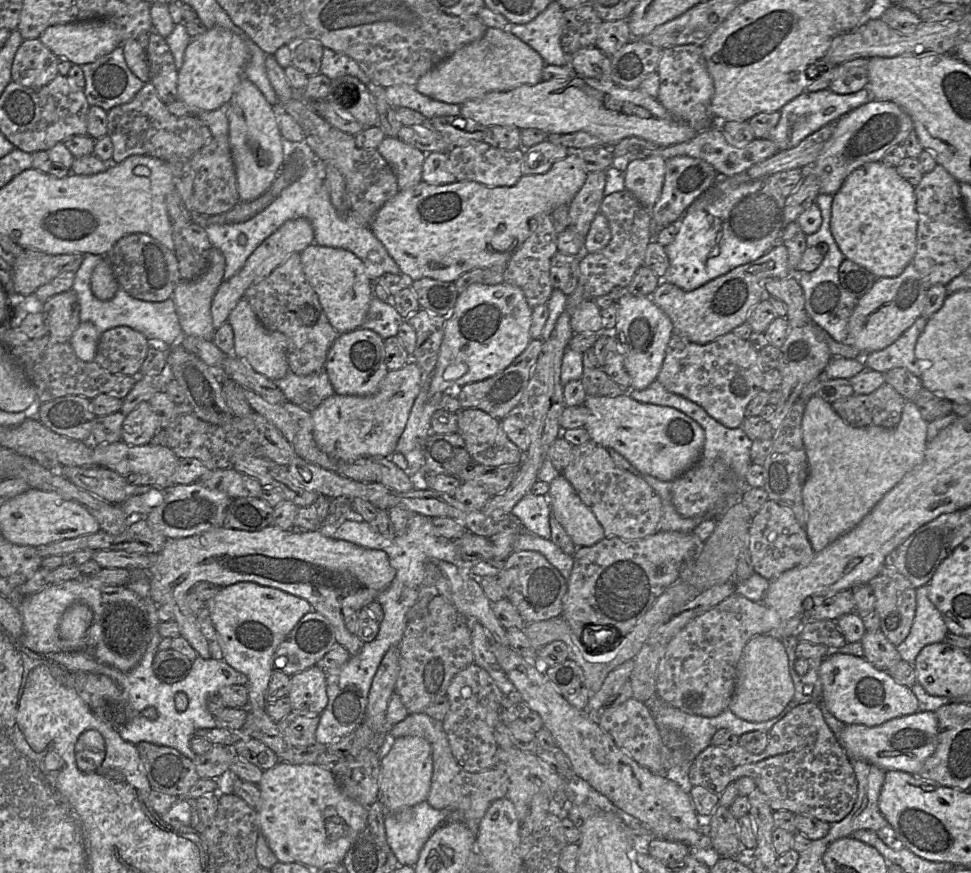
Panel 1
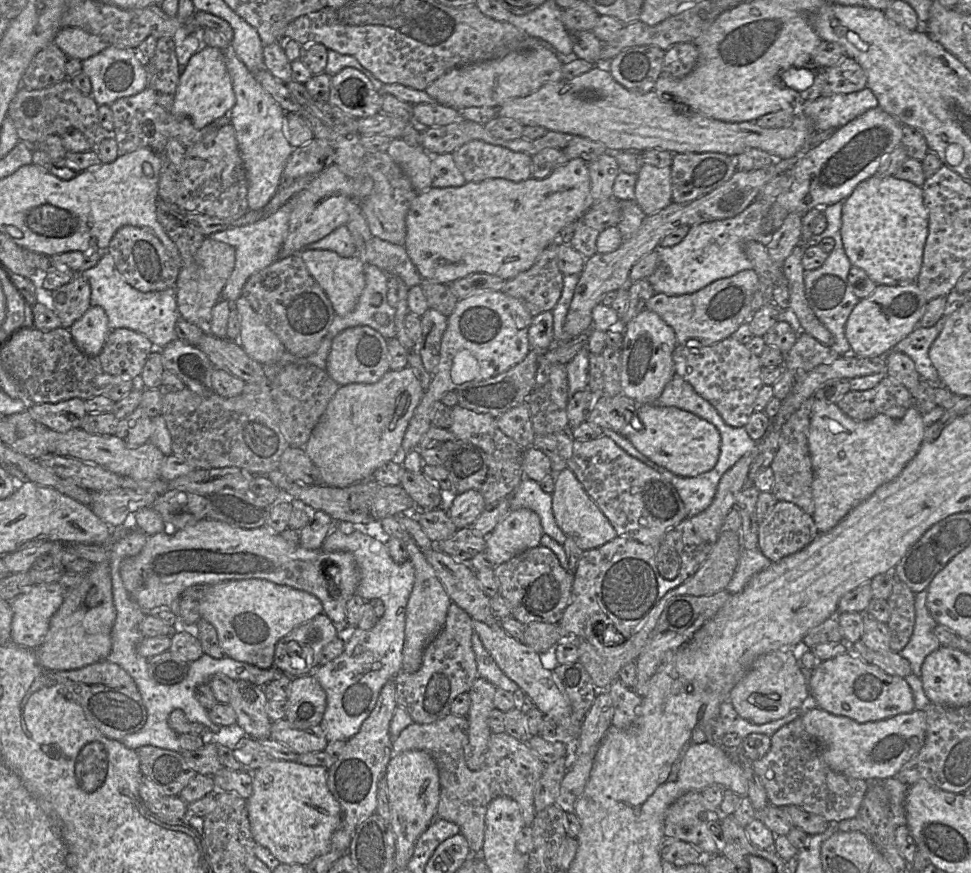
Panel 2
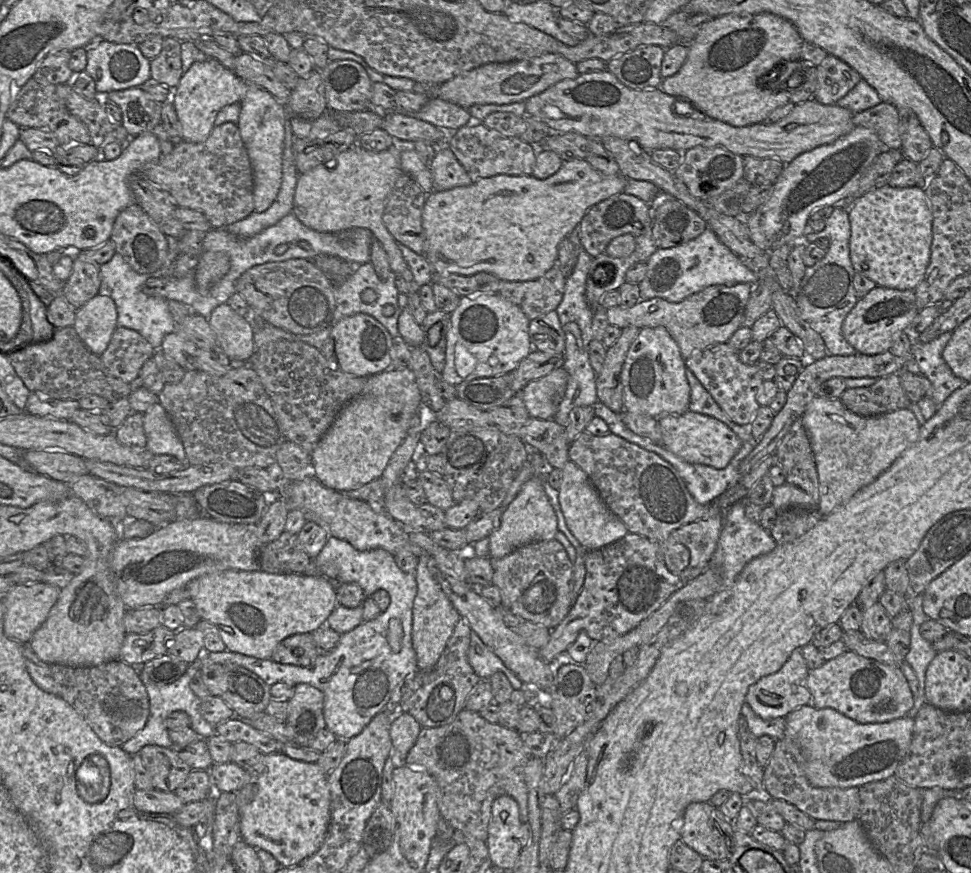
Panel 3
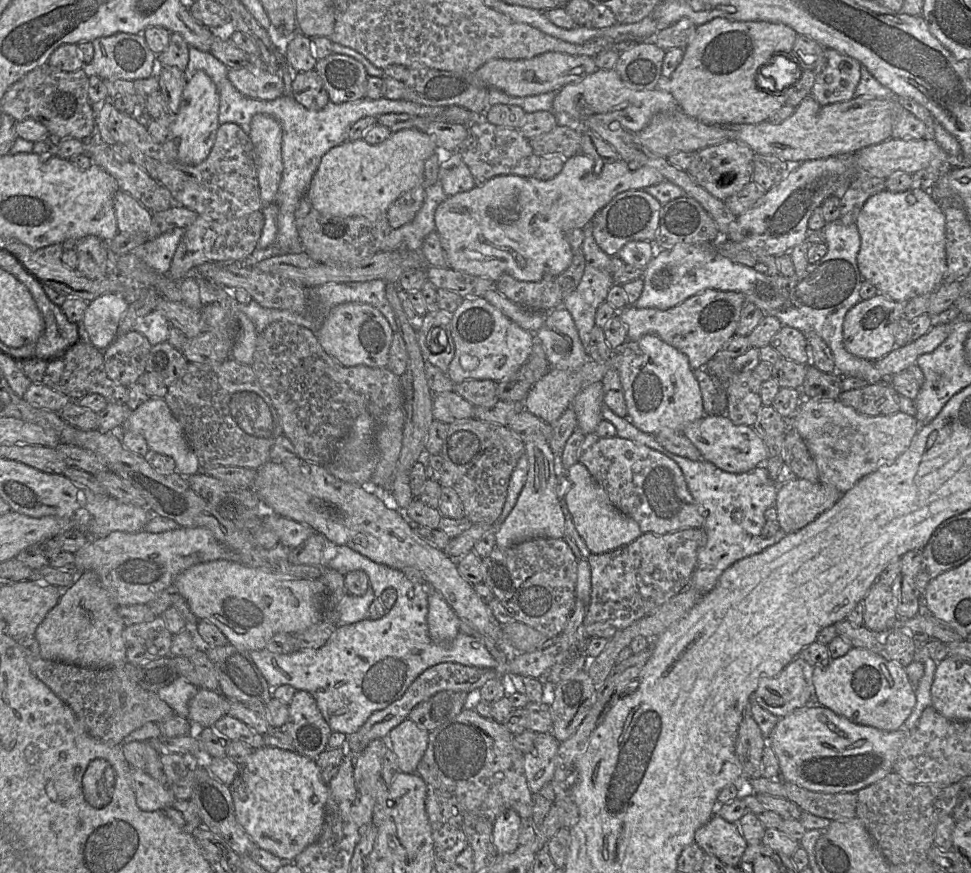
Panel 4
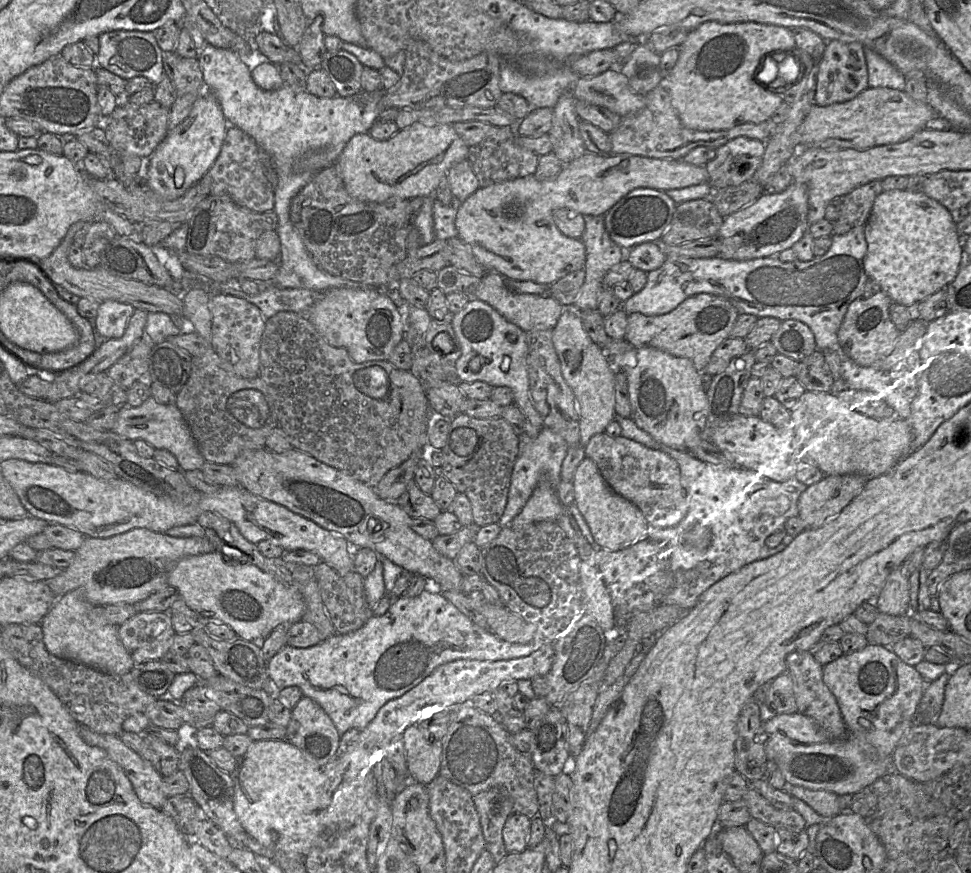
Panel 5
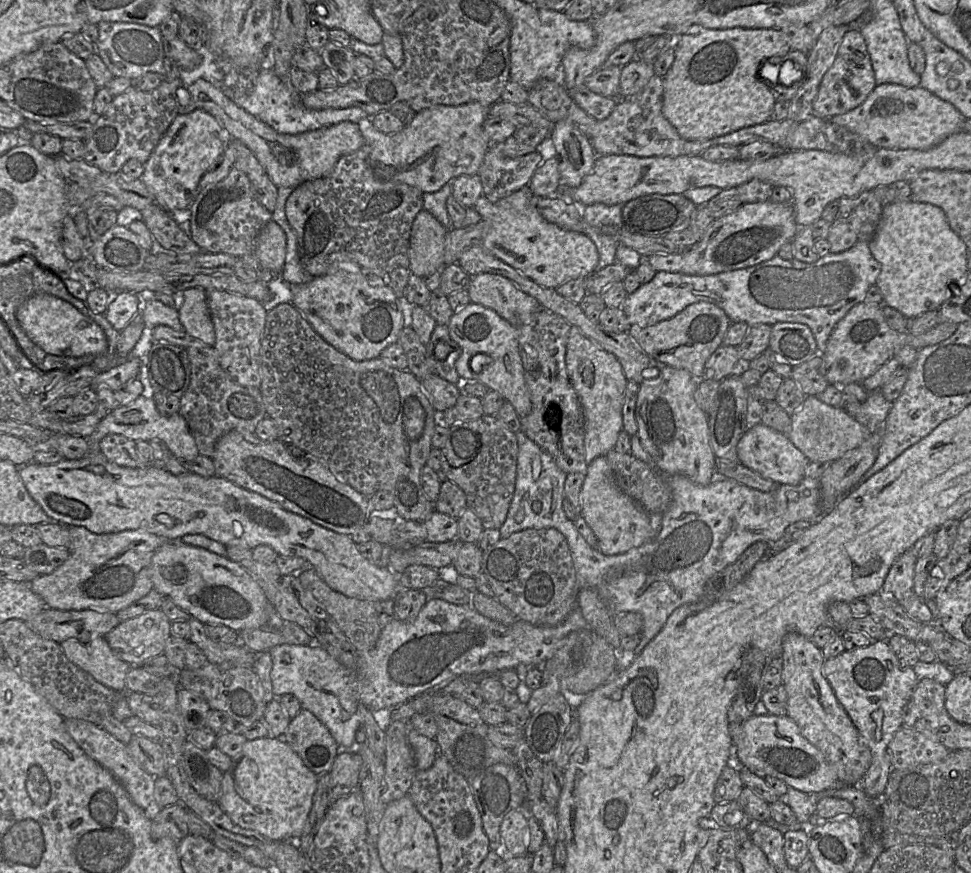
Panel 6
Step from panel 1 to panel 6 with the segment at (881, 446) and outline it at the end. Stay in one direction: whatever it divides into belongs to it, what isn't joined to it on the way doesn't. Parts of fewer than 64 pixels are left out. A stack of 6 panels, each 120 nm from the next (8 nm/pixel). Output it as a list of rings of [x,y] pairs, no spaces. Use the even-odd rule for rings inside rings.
[[[806,396],[802,405],[791,415],[789,439],[809,461],[834,462],[857,448],[870,431],[849,415],[841,406],[831,406],[816,396]]]

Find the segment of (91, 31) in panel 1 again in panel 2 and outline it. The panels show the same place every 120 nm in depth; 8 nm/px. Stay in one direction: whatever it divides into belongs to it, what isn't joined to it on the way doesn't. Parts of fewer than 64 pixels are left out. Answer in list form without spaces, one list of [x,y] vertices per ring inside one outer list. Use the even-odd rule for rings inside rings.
[[[79,27],[61,28],[53,42],[67,57],[77,58],[81,61],[98,54],[109,46],[109,43],[99,36]]]

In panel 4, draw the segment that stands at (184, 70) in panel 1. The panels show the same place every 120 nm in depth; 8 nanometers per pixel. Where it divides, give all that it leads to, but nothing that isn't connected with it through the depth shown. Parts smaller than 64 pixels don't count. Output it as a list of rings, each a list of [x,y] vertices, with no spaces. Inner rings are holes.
[[[229,69],[228,79],[240,93],[257,100],[274,100],[285,92],[282,78],[269,70]],[[202,70],[188,79],[181,97],[179,110],[169,128],[166,140],[176,145],[177,160],[183,164],[197,165],[209,155],[219,127],[219,93],[215,83]]]

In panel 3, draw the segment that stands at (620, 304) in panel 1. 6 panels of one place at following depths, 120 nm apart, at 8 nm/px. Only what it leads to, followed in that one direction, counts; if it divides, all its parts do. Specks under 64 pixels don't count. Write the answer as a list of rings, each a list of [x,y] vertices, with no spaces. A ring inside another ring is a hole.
[[[665,327],[640,329],[628,350],[621,373],[625,410],[657,419],[689,411],[690,386],[686,369],[685,359]]]

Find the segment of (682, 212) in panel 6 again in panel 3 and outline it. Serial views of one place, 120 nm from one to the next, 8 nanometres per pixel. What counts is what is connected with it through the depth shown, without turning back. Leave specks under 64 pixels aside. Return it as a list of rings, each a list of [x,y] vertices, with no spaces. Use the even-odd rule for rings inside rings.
[[[621,192],[594,205],[583,217],[577,230],[582,249],[590,256],[596,257],[606,252],[608,244],[614,238],[624,234],[637,237],[652,232],[652,227],[652,207],[636,196]]]

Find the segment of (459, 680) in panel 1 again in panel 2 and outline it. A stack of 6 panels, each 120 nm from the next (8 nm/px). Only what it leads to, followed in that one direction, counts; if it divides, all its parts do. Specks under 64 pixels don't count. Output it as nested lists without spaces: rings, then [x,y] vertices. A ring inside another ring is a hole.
[[[482,677],[476,678],[468,694],[471,705],[466,715],[469,723],[464,757],[467,767],[472,771],[480,770],[485,762],[491,730],[488,718],[495,708],[496,687]]]

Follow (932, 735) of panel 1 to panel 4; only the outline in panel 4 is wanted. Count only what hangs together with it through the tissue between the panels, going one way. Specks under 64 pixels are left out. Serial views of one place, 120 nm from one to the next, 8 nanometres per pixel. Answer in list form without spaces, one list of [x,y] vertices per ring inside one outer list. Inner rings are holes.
[[[810,704],[780,718],[766,738],[779,762],[779,777],[821,793],[854,792],[883,779],[893,771],[907,731],[884,731],[857,724],[829,708]]]

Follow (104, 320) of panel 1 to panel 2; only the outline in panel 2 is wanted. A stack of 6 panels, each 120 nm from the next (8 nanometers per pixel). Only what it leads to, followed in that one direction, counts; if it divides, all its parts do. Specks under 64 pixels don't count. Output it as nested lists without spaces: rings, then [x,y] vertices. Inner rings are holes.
[[[106,253],[99,262],[81,273],[91,288],[90,305],[101,306],[107,314],[110,330],[129,328],[145,335],[154,348],[162,349],[177,339],[175,324],[180,315],[176,287],[163,291],[141,292],[129,285],[118,272],[114,258]]]

